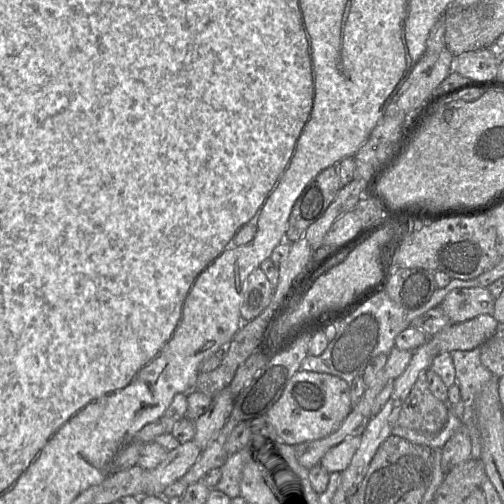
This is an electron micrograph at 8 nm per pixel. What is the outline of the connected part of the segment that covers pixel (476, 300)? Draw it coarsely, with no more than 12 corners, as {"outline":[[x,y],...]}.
{"outline":[[457,288],[439,305],[451,324],[494,312],[487,288]]}

